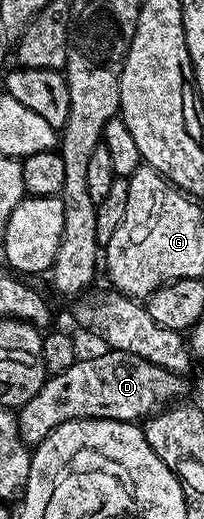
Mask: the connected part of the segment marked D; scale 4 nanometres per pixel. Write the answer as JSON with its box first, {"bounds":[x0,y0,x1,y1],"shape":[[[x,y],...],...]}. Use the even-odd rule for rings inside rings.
{"bounds":[16,349,188,447],"shape":[[[108,349],[97,357],[77,359],[66,371],[51,374],[44,386],[26,404],[19,406],[16,422],[25,445],[35,447],[62,423],[77,419],[143,422],[153,413],[173,404],[188,385],[183,376],[158,367],[142,355]]]}

